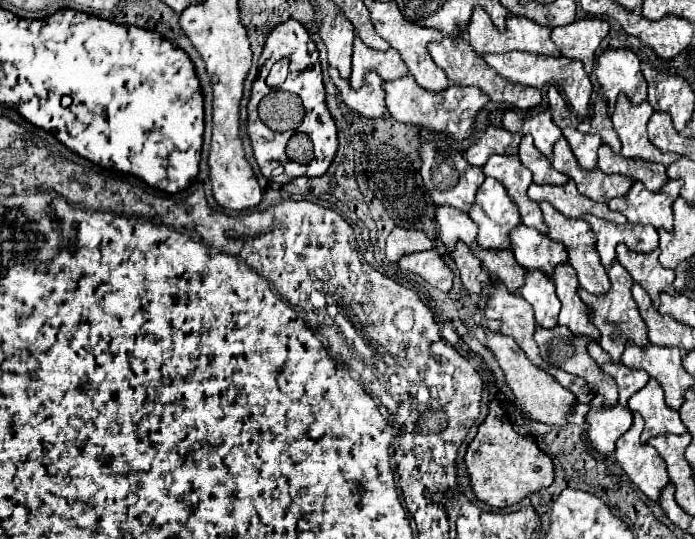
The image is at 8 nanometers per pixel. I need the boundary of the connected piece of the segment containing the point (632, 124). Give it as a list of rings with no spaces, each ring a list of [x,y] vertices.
[[[621,94],[617,98],[617,106],[611,120],[623,144],[621,154],[629,160],[645,160],[645,162],[671,166],[673,162],[677,162],[679,156],[657,150],[647,138],[647,122],[651,114],[653,114],[653,108],[647,102],[643,102],[641,106],[633,106],[627,96]]]

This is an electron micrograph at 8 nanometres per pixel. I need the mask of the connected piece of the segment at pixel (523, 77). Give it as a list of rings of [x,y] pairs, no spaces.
[[[507,52],[507,54],[485,54],[485,62],[501,74],[501,78],[513,82],[513,84],[523,84],[523,86],[533,86],[533,88],[543,88],[543,86],[555,86],[563,92],[563,96],[569,100],[571,108],[579,116],[589,116],[589,100],[591,100],[591,80],[583,70],[583,64],[577,60],[569,60],[565,56],[561,58],[547,58],[547,56],[537,56],[529,52]]]

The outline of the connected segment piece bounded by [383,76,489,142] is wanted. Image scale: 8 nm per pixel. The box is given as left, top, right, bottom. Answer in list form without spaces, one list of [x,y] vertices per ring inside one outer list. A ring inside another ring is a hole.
[[[403,76],[399,80],[393,82],[385,82],[383,84],[385,92],[387,92],[387,110],[389,114],[397,120],[397,122],[407,122],[413,126],[419,126],[427,132],[441,132],[451,136],[457,142],[463,142],[467,138],[471,138],[475,134],[475,118],[479,114],[479,110],[489,102],[489,98],[485,98],[485,94],[481,94],[481,90],[469,86],[449,86],[447,90],[435,94],[435,92],[427,92],[425,88],[421,88],[413,76]]]

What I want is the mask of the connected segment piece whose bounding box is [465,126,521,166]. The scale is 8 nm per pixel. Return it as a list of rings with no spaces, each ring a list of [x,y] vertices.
[[[489,126],[487,132],[465,152],[465,158],[473,166],[483,166],[487,158],[493,154],[505,154],[505,156],[517,154],[519,140],[521,140],[521,134],[511,134],[503,128]]]

